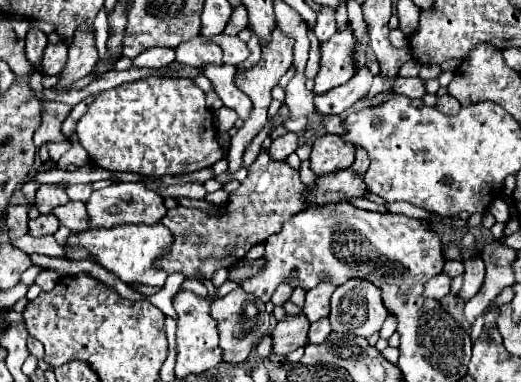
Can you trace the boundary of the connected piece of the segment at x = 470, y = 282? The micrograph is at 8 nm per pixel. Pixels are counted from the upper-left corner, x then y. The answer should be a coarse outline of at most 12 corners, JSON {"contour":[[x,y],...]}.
{"contour":[[481,256],[465,262],[461,300],[471,300],[485,278]]}

